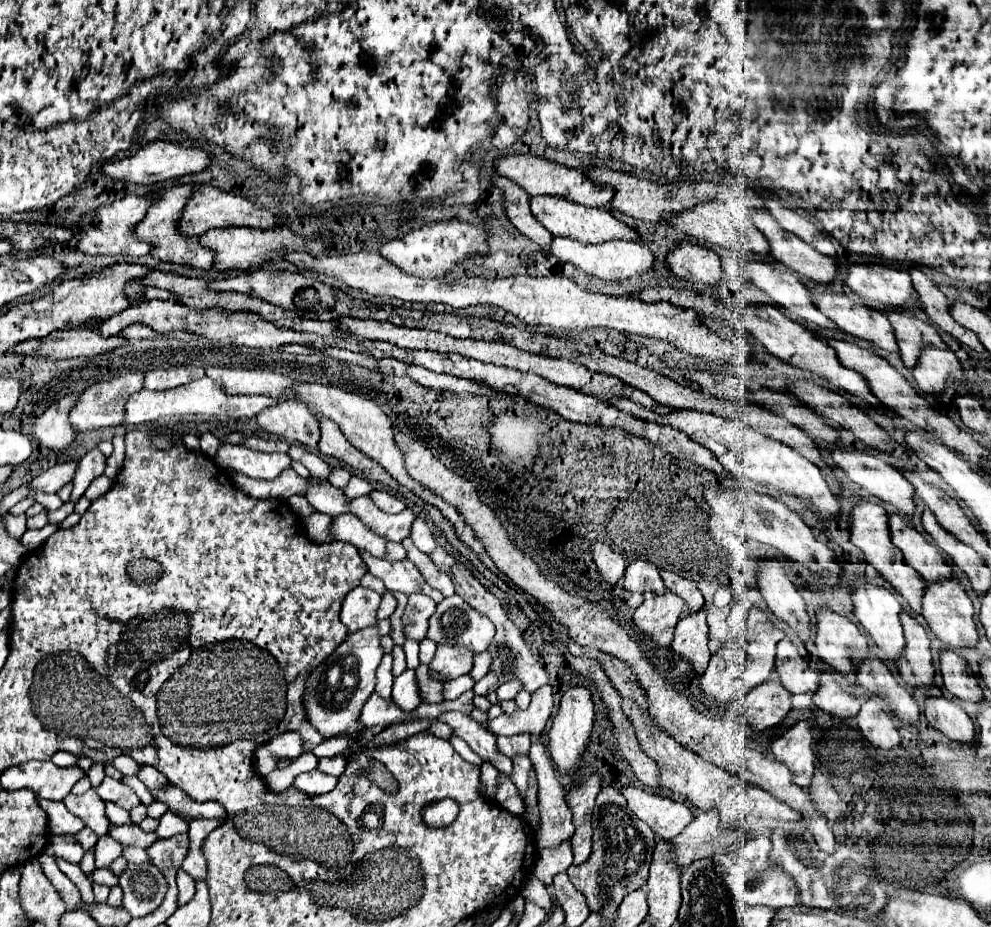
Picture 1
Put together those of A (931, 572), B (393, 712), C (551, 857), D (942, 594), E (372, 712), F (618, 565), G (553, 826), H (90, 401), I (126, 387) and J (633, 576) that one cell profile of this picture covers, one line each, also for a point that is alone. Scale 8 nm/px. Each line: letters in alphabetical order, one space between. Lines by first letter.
A
B E
C
D
F
G
H I
J

